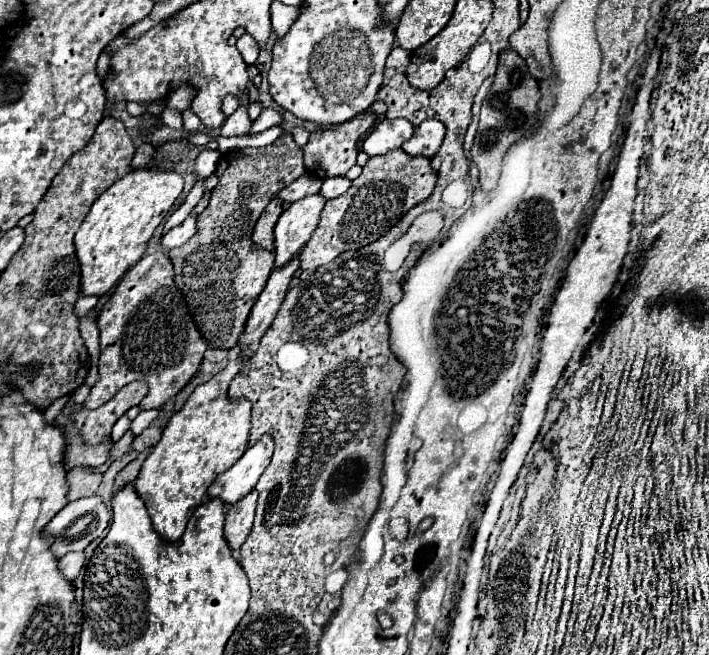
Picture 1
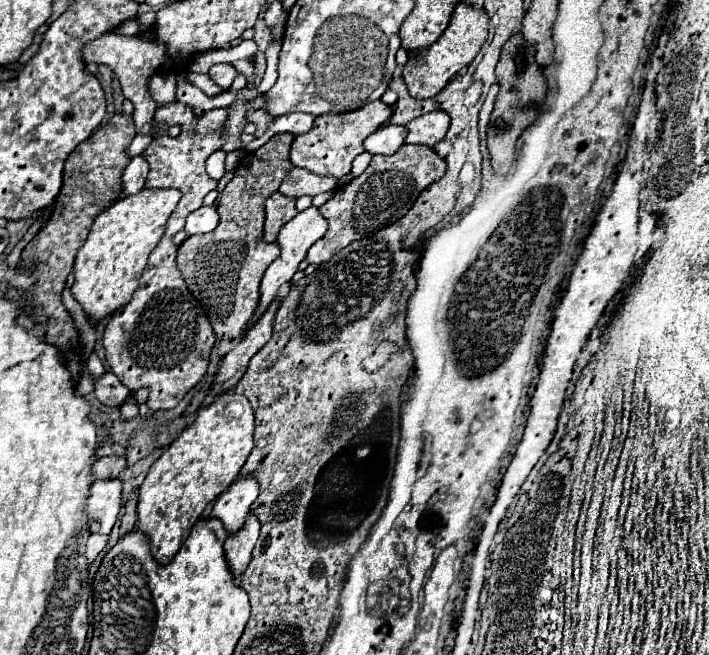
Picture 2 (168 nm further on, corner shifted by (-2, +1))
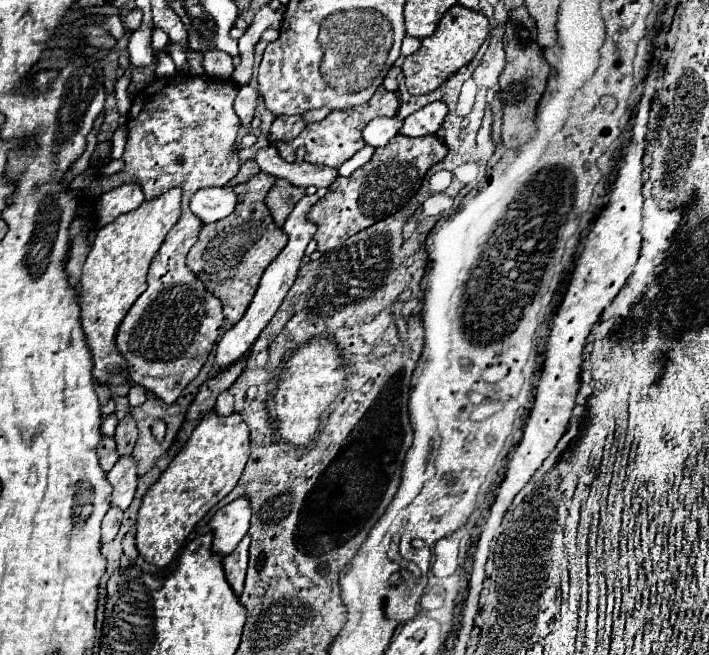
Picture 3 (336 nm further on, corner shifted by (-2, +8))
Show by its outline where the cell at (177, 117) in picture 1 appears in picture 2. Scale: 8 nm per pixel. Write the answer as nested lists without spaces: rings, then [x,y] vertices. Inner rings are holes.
[[[158,73],[150,79],[150,93],[158,105],[166,105],[176,101],[176,75],[174,73]]]

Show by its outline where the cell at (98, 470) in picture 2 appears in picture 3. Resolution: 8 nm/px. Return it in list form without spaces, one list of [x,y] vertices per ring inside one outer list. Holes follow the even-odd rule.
[[[128,414],[126,418],[120,420],[120,424],[118,424],[118,428],[116,428],[118,454],[120,454],[120,456],[132,454],[134,444],[136,444],[136,438],[138,438],[138,428],[136,428],[136,422],[134,422],[132,414]]]

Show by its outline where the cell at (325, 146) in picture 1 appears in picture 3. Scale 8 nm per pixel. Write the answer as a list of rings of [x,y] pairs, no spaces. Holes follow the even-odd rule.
[[[380,86],[374,96],[360,106],[352,106],[346,110],[334,110],[328,118],[324,118],[322,122],[312,122],[308,124],[298,138],[290,140],[290,142],[274,142],[274,146],[278,148],[280,156],[286,162],[310,162],[310,164],[322,164],[322,166],[330,166],[330,168],[340,168],[348,158],[352,158],[360,148],[364,148],[364,140],[362,140],[362,128],[378,118],[378,116],[396,116],[400,108],[400,98],[396,92],[388,92],[384,86]]]

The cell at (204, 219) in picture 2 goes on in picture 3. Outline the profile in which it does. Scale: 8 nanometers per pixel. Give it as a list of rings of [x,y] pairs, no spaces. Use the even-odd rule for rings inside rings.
[[[222,186],[222,188],[202,188],[190,198],[190,210],[204,222],[218,222],[226,216],[230,216],[236,208],[238,194],[234,192],[234,186]]]

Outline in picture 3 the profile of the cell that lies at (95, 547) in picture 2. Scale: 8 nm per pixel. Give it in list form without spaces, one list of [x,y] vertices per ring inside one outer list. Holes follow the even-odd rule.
[[[112,506],[106,512],[106,516],[102,520],[102,544],[114,540],[114,536],[118,534],[118,528],[122,524],[122,516],[124,516],[124,510],[118,508],[118,506]]]

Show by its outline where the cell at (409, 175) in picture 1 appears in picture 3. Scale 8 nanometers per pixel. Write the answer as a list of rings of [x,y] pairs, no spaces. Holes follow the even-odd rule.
[[[398,134],[386,146],[378,148],[372,160],[358,168],[352,176],[338,176],[328,188],[326,196],[320,198],[306,214],[306,218],[318,226],[314,234],[318,250],[328,252],[346,242],[352,234],[388,218],[390,214],[396,214],[402,208],[402,200],[406,204],[418,192],[426,172],[432,168],[432,164],[440,162],[446,152],[448,148],[436,136],[406,138]]]

